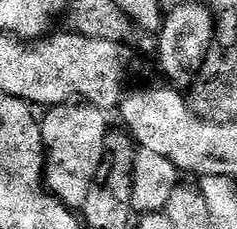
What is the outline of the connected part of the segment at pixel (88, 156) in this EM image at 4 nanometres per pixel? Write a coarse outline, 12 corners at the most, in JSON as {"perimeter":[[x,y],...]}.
{"perimeter":[[85,101],[41,116],[46,185],[80,209],[104,157],[107,112]]}

